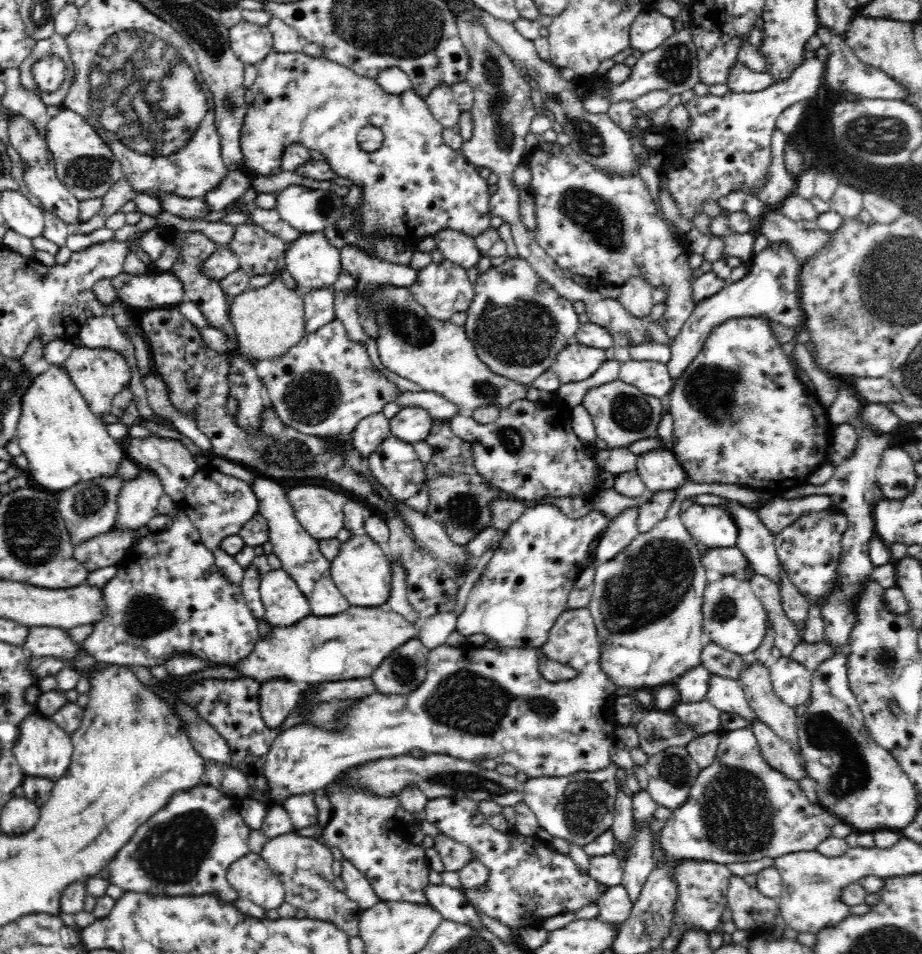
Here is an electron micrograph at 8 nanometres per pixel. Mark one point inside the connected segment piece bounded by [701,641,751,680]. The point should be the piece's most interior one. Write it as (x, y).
(716, 659)

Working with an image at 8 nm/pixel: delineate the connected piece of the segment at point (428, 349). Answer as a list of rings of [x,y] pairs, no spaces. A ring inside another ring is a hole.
[[[377,282],[359,287],[360,300],[368,303],[368,313],[374,315],[374,321],[378,325],[378,337],[376,338],[378,355],[382,365],[388,371],[420,385],[425,391],[440,394],[466,413],[491,405],[504,409],[511,406],[516,400],[526,399],[528,386],[491,372],[480,361],[475,345],[468,337],[465,327],[457,326],[450,321],[441,321],[430,317],[426,309],[418,304],[409,287],[377,284]]]

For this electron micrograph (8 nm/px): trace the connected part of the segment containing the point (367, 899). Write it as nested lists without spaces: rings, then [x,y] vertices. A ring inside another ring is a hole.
[[[343,858],[341,862],[341,877],[345,884],[343,892],[363,909],[372,908],[377,902],[380,902],[380,898],[378,898],[376,892],[372,889],[370,882],[358,868],[347,859]]]

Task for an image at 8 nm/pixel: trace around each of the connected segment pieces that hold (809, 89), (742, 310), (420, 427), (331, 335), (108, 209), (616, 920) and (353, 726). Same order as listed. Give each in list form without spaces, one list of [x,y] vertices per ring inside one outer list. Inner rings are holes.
[[[807,50],[804,56],[804,62],[789,79],[764,90],[749,93],[729,90],[723,96],[695,94],[684,104],[690,113],[685,130],[674,138],[666,134],[663,147],[652,148],[656,155],[662,153],[662,165],[656,169],[660,192],[667,191],[672,196],[679,214],[689,220],[690,226],[708,201],[718,202],[734,191],[756,197],[762,190],[773,159],[771,138],[777,116],[798,100],[816,94],[826,76],[826,62],[818,58],[816,50]]]
[[[771,242],[767,249],[754,254],[743,278],[728,282],[722,290],[718,290],[716,294],[700,301],[670,346],[672,356],[667,363],[667,370],[673,384],[676,384],[684,376],[686,368],[691,366],[704,349],[708,336],[711,336],[714,329],[725,320],[766,318],[798,331],[802,330],[805,326],[805,312],[801,307],[800,271],[801,264],[790,253],[790,249],[786,245]]]
[[[404,407],[389,421],[391,435],[410,443],[426,441],[435,423],[430,413],[420,407]]]
[[[337,317],[315,332],[307,333],[292,350],[273,361],[272,369],[264,376],[263,382],[275,414],[284,425],[302,434],[324,439],[328,447],[340,457],[345,457],[343,446],[350,441],[350,436],[360,421],[374,414],[382,414],[386,405],[397,403],[402,396],[398,386],[373,366],[366,345],[353,342],[344,323]]]
[[[126,178],[115,182],[112,188],[103,196],[101,209],[91,218],[84,222],[78,222],[76,234],[90,234],[98,228],[105,227],[105,220],[116,214],[120,210],[120,206],[126,204],[128,200],[132,200],[136,192],[128,185]]]
[[[621,886],[608,887],[597,901],[603,923],[620,924],[629,916],[633,907],[627,891]]]
[[[589,607],[579,608],[576,610],[566,610],[554,623],[551,628],[546,642],[538,648],[522,648],[492,645],[490,648],[472,648],[472,647],[452,647],[448,645],[440,645],[428,651],[427,658],[427,675],[424,682],[414,691],[407,695],[386,695],[376,691],[361,699],[354,699],[352,704],[346,710],[338,710],[338,714],[334,716],[334,726],[332,728],[323,728],[307,722],[307,719],[296,726],[282,730],[270,745],[268,754],[266,755],[263,775],[268,779],[268,787],[273,794],[273,798],[284,798],[284,796],[303,795],[306,793],[320,790],[328,784],[336,780],[338,774],[346,770],[376,759],[400,756],[409,754],[410,750],[418,748],[425,753],[445,754],[457,759],[475,761],[479,763],[485,758],[492,758],[497,763],[509,764],[516,768],[518,772],[524,772],[529,778],[540,778],[541,776],[570,776],[575,772],[594,772],[608,768],[612,764],[610,759],[610,748],[614,746],[617,736],[614,731],[618,727],[618,722],[613,716],[613,702],[617,694],[615,682],[612,682],[605,674],[600,664],[601,642],[597,635],[597,628],[593,617],[589,612]],[[544,658],[556,661],[560,664],[568,665],[568,667],[576,671],[574,678],[568,680],[560,680],[560,682],[550,682],[541,676],[539,672],[539,662]]]

